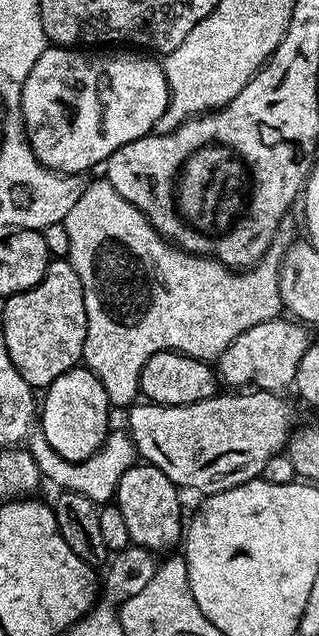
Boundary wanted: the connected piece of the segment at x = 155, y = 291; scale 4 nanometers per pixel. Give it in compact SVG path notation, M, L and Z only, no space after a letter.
M100 182L100 184L89 183L85 187L84 193L78 199L78 202L71 207L70 212L66 214L63 221L66 235L70 238L70 250L67 259L72 261L78 278L82 278L82 290L86 302L86 342L84 343L82 360L86 367L98 378L98 382L102 382L102 386L106 390L106 398L113 409L127 409L140 396L140 375L146 366L146 362L150 362L150 358L154 358L154 354L159 352L182 352L185 356L193 356L196 360L212 362L219 358L236 341L238 334L250 330L250 326L258 326L258 322L270 322L281 315L284 303L280 297L280 267L282 266L284 251L294 243L294 237L297 235L297 233L295 234L296 224L292 219L291 215L282 218L282 222L276 231L276 237L272 240L272 245L266 250L266 254L258 264L244 271L233 270L220 263L219 260L206 256L193 256L191 252L186 252L184 249L178 248L175 244L165 240L148 221L146 213L138 210L130 202L126 202L126 198L122 198L122 194L118 194L118 190L114 190L114 186L110 186L106 182Z

